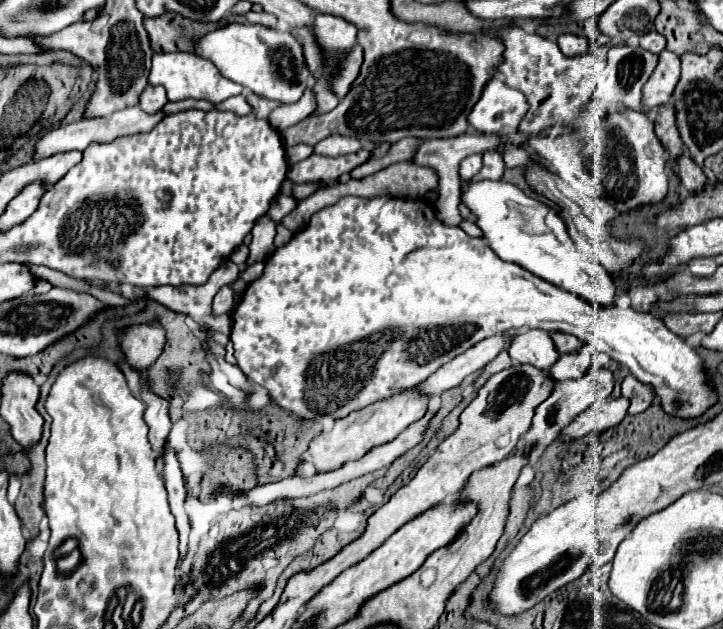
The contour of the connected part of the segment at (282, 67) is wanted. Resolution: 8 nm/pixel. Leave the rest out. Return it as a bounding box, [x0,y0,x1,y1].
[196,24,310,104]

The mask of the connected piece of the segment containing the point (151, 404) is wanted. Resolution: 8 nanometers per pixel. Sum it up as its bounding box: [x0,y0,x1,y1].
[140,378,172,460]

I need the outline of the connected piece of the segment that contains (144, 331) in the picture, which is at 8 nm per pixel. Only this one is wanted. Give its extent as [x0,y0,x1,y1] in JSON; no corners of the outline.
[120,324,164,372]

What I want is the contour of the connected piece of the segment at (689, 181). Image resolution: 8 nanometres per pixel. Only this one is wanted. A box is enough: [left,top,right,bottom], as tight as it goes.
[678,156,706,194]

